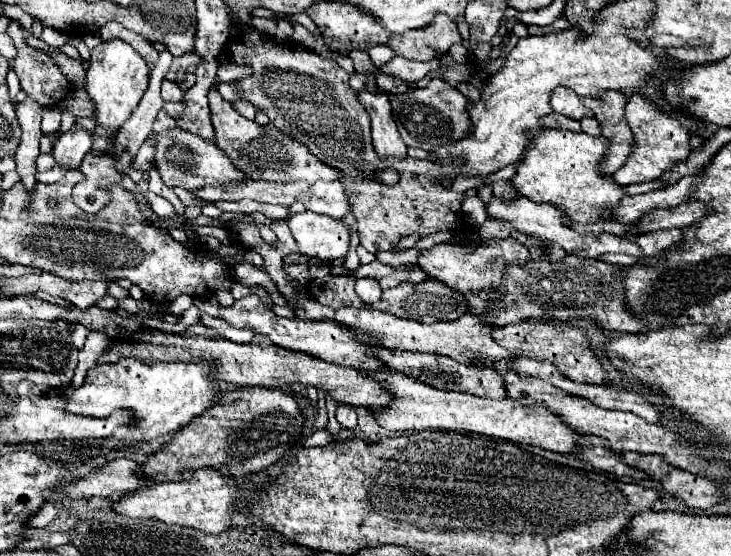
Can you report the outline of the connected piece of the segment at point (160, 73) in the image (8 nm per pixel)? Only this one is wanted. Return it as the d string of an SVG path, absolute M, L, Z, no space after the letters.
M160 55L156 67L152 67L148 91L140 99L136 111L132 113L132 119L128 119L128 123L124 125L124 131L120 131L120 135L115 138L114 155L116 168L127 174L135 183L142 180L143 173L129 168L130 161L134 159L136 151L142 147L144 139L152 133L152 123L154 123L158 111L164 105L164 101L160 97L160 85L162 85L164 75L168 73L170 63L172 63L168 59L174 59L174 57Z

